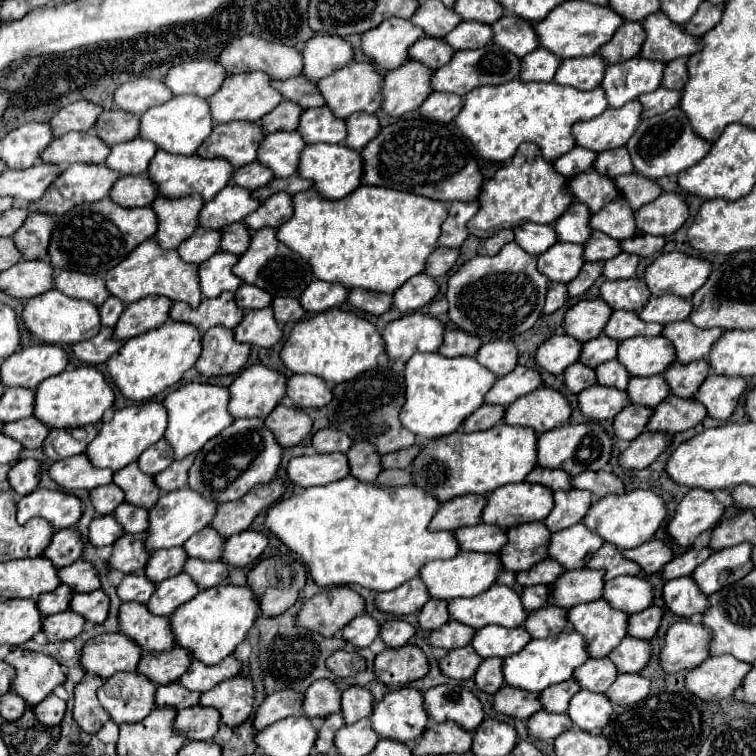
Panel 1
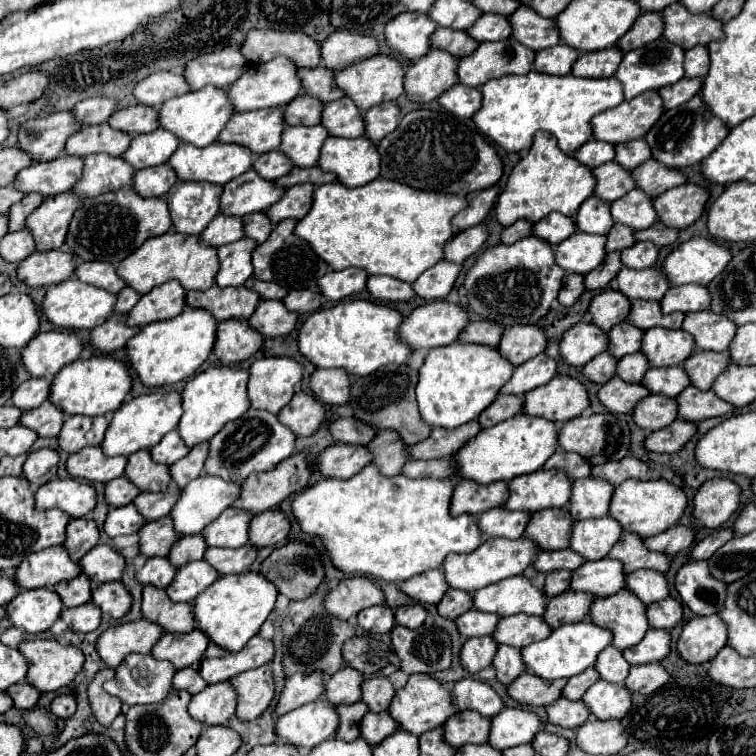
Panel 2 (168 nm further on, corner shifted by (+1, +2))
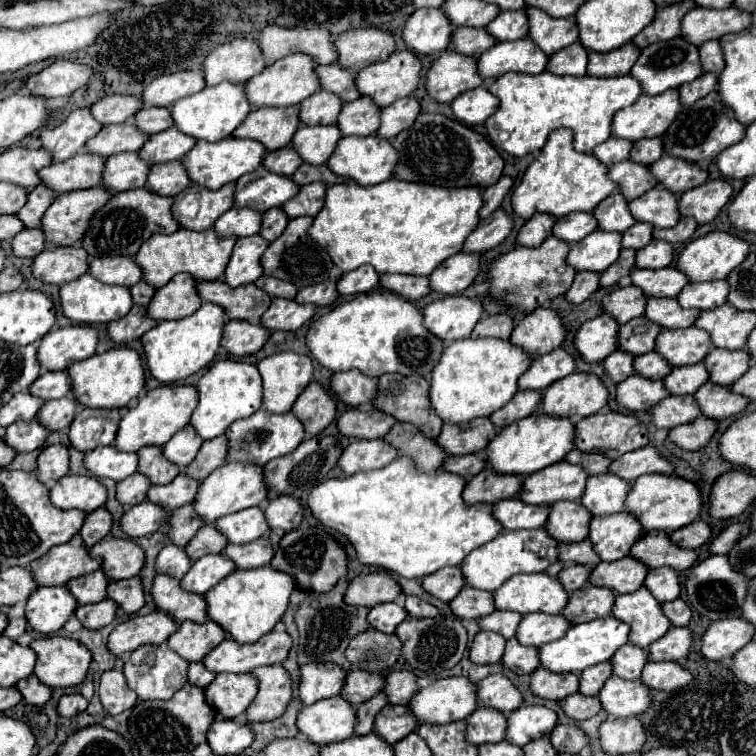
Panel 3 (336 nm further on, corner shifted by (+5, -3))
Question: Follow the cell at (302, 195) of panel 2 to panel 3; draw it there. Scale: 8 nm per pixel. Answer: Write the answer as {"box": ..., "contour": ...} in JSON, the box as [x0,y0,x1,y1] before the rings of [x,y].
{"box":[282,182,326,218],"contour":[[[322,182],[302,186],[292,200],[282,204],[282,210],[288,218],[298,218],[298,216],[314,218],[324,204],[324,192],[326,192],[326,186]]]}

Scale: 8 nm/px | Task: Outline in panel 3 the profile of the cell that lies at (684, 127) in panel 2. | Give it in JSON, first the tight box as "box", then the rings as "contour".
{"box":[662,92,744,162],"contour":[[[710,92],[708,96],[700,98],[688,108],[682,108],[676,116],[676,120],[670,124],[670,128],[662,134],[662,144],[664,144],[664,154],[682,158],[688,162],[706,162],[714,160],[724,148],[732,146],[738,142],[740,136],[744,136],[744,126],[732,118],[732,110],[720,102],[720,96],[716,92]]]}

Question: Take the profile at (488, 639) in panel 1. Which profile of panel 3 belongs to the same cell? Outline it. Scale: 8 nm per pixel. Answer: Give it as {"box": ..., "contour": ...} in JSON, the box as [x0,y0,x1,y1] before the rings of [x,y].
{"box":[516,614,572,646],"contour":[[[526,614],[516,628],[516,640],[522,646],[542,646],[554,642],[566,634],[572,624],[564,616],[548,614]]]}

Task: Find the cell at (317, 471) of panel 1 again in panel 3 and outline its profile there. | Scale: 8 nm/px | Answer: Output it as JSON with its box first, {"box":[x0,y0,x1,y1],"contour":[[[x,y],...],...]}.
{"box":[338,440,396,476],"contour":[[[352,440],[338,458],[338,468],[352,476],[364,470],[384,468],[396,458],[396,450],[388,446],[384,440]]]}

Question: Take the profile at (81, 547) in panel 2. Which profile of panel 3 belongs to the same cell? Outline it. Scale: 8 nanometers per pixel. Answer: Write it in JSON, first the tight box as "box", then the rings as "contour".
{"box":[80,508,112,548],"contour":[[[98,508],[90,514],[86,514],[84,518],[84,524],[80,528],[80,536],[82,536],[82,542],[86,548],[92,548],[96,542],[100,542],[112,528],[112,516],[108,510],[104,508]]]}

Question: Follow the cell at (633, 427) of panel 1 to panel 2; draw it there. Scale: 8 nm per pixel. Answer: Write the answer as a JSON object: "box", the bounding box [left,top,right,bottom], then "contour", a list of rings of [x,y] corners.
{"box":[634,395,678,431],"contour":[[[648,395],[634,409],[634,421],[642,429],[658,431],[668,427],[668,423],[678,419],[676,399],[664,395]]]}

